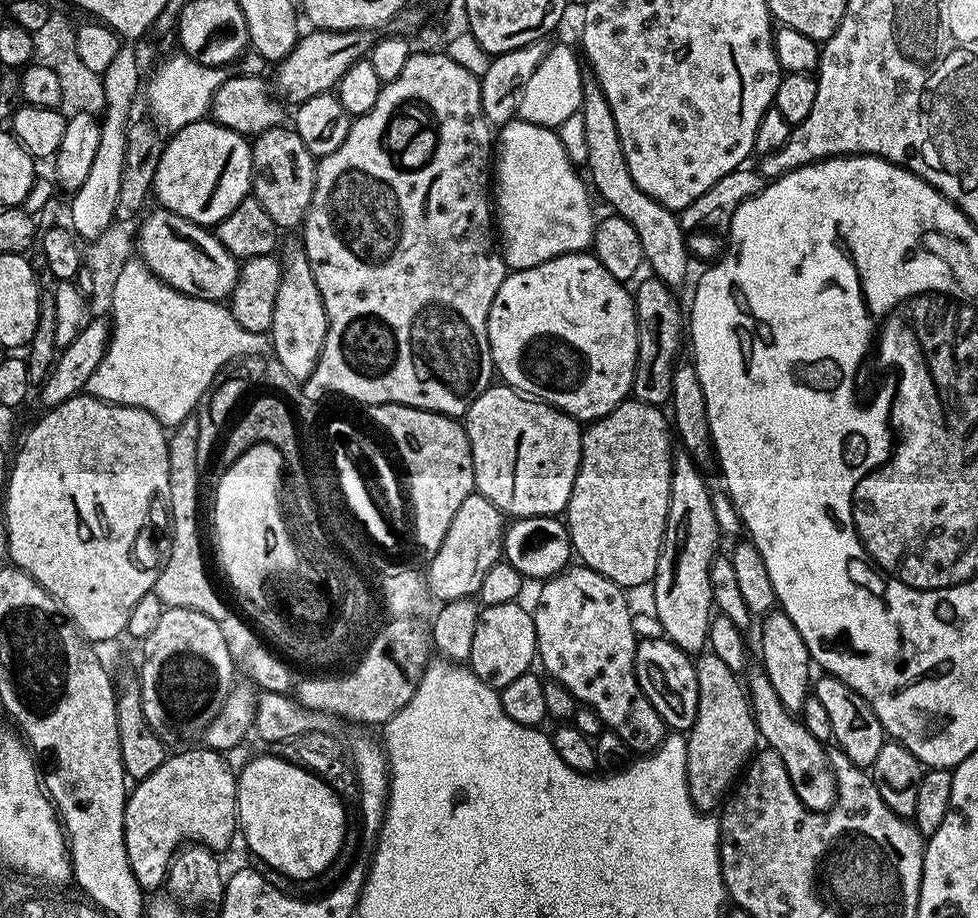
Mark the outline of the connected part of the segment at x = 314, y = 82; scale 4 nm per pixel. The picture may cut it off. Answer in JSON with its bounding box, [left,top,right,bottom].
[274,30,374,106]

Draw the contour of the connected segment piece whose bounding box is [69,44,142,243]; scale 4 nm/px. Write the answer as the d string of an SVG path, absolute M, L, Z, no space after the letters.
M124 44L117 47L111 55L111 60L103 67L102 82L104 86L105 108L102 111L100 125L100 140L98 153L87 175L86 182L74 193L70 206L70 226L83 241L92 243L102 233L111 229L114 222L115 208L120 194L123 168L125 167L125 152L127 150L127 132L132 124L132 106L142 86L138 56L133 45Z

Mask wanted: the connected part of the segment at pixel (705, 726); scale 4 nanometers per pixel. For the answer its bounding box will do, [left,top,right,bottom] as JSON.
[686,650,758,810]

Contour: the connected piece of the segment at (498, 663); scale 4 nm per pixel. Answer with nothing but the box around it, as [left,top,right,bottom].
[467,602,538,690]

